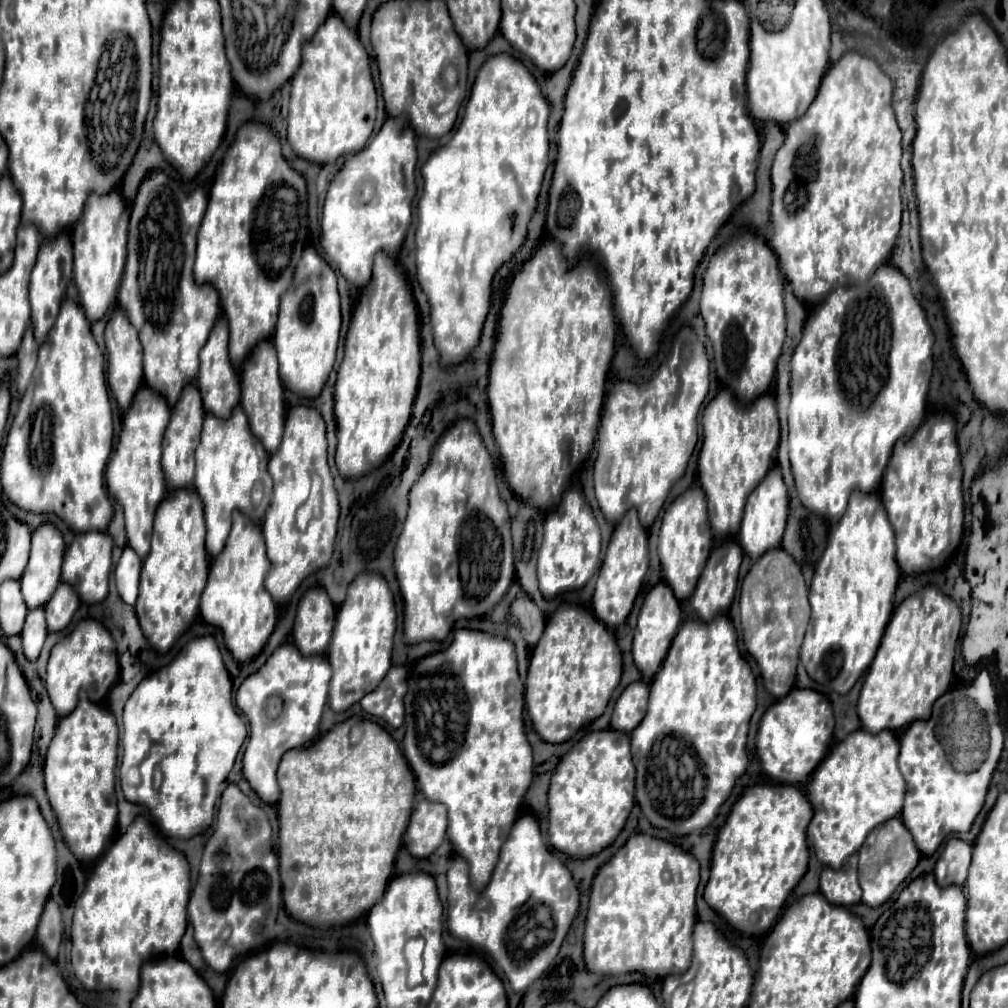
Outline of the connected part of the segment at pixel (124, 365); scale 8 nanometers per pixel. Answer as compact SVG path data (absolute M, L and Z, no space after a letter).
M114 311L112 319L106 325L106 349L108 349L108 385L120 409L126 411L132 405L136 391L142 387L144 369L142 369L142 345L138 341L138 331L130 325L124 311Z

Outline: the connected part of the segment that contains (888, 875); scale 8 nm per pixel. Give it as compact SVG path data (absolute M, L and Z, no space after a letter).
M894 817L894 819L886 821L886 825L880 825L878 829L874 829L874 833L870 833L870 837L866 839L866 845L862 845L858 855L860 855L858 879L860 879L860 887L864 891L862 903L872 909L886 903L892 897L892 893L898 889L898 885L904 883L904 879L912 873L912 869L920 861L920 851L916 849L912 835L904 827L900 817Z

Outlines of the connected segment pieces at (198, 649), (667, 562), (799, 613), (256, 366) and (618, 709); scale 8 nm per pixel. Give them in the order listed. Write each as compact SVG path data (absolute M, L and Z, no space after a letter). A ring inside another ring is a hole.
M204 637L192 639L168 667L146 677L134 689L130 701L124 707L124 753L120 763L120 785L124 797L130 803L144 805L158 823L160 831L168 837L192 839L202 835L214 821L214 805L248 735L244 721L234 711L230 691L232 683L216 639ZM156 771L160 771L160 783L154 783Z
M690 487L666 509L658 541L658 555L662 565L661 578L674 591L678 601L688 599L694 593L710 551L712 529L710 523L706 521L706 497L702 497L700 487Z
M774 549L774 553L766 553L758 565L752 565L742 583L740 611L742 641L760 667L766 691L776 699L786 697L796 683L798 651L810 619L810 605L802 571L784 549Z
M262 341L262 345L258 345L254 349L254 353L250 353L250 357L246 359L246 365L242 367L240 377L242 377L242 401L240 401L240 405L242 405L244 413L248 415L250 429L262 441L266 451L274 453L282 441L286 407L284 407L284 389L282 389L282 381L278 377L278 361L276 361L272 341Z
M644 681L628 685L614 705L610 727L622 733L632 733L646 715L646 705L648 705L648 685Z

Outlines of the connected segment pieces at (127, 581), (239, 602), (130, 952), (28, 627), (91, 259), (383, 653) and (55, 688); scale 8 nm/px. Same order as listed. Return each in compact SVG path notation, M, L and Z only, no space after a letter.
M126 547L116 571L114 571L114 581L116 581L116 589L118 595L122 597L122 601L130 607L134 607L136 597L138 597L138 579L140 579L140 569L142 569L142 559L134 553L134 549Z
M234 513L232 531L224 551L210 565L210 577L200 601L200 615L208 625L222 631L226 649L238 665L252 661L266 645L278 619L278 607L270 601L264 587L266 549L262 545L262 529L248 525L246 517Z
M138 817L130 827L128 831L116 839L116 843L96 861L96 867L92 871L92 877L88 879L86 883L86 889L84 893L80 895L78 903L76 903L76 911L74 911L74 921L72 921L72 969L74 969L74 975L76 979L86 987L86 989L94 989L94 991L104 991L104 989L110 989L110 991L120 991L120 993L130 993L130 991L136 991L138 985L140 985L140 967L142 963L150 961L150 959L158 959L158 957L172 957L178 953L178 945L180 945L180 939L186 931L186 905L188 905L188 895L190 895L190 867L188 867L188 861L186 857L176 851L174 847L170 847L156 831L156 837L154 837L154 827L144 819L144 817Z
M34 609L34 613L26 615L26 623L22 629L22 645L24 645L24 655L28 661L36 661L42 645L46 641L48 629L46 629L46 619L42 617L42 609Z
M114 191L110 197L94 197L90 205L86 205L86 213L82 221L72 229L72 245L74 245L74 283L78 289L80 305L86 311L90 323L100 321L110 307L116 305L118 287L124 275L126 253L128 253L128 219L130 209L122 201L120 193Z
M362 573L346 595L346 605L338 609L332 641L328 647L328 663L332 667L330 707L336 713L350 709L366 693L372 693L388 669L392 667L390 653L396 633L396 607L388 583L376 573Z
M94 619L80 621L68 637L64 637L60 643L54 645L48 661L46 691L58 717L64 717L76 709L80 699L78 695L84 687L94 687L96 691L94 701L104 699L112 689L112 685L118 681L118 673L120 673L120 665L110 633Z

